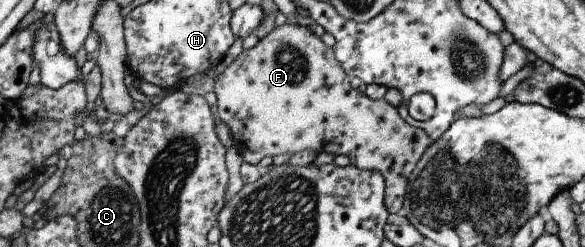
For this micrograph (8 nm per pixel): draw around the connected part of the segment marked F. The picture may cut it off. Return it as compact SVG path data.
M284 23L280 27L274 27L266 37L258 40L252 49L243 50L241 53L238 53L236 59L215 79L213 93L216 96L214 110L217 112L217 117L226 125L232 137L232 144L236 150L240 151L244 161L250 164L256 164L264 156L274 157L275 155L286 153L294 154L305 149L308 151L318 151L318 153L324 151L324 153L332 153L334 156L348 155L352 167L380 173L384 181L383 205L389 215L399 214L399 210L402 208L402 201L404 201L404 193L406 193L407 189L408 177L412 169L416 166L416 163L420 160L422 153L424 153L431 143L431 140L424 131L411 127L400 119L397 108L392 107L392 105L389 105L384 100L372 101L364 93L360 93L355 88L355 82L344 74L340 63L334 58L333 49L326 47L309 28L301 27L298 24Z

